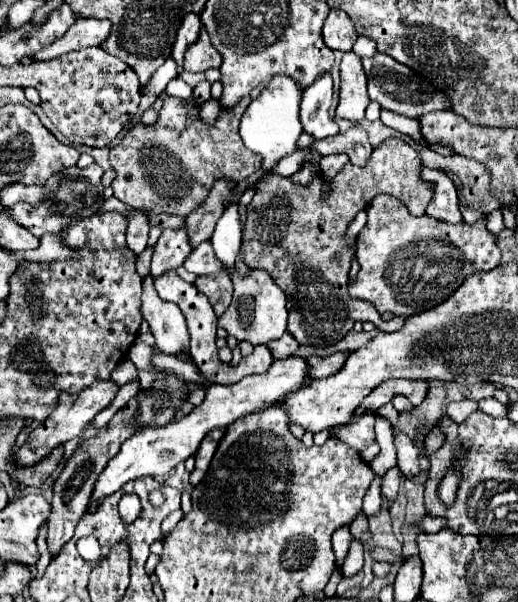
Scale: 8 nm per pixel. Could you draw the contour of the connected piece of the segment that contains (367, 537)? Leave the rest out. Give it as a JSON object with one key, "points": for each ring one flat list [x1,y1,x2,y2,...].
{"points":[[359,513,355,517,355,521,349,525,349,531,351,531,353,539,359,539,359,543,363,543,363,545,367,545,371,541,371,533,367,527,367,515,365,513]]}

